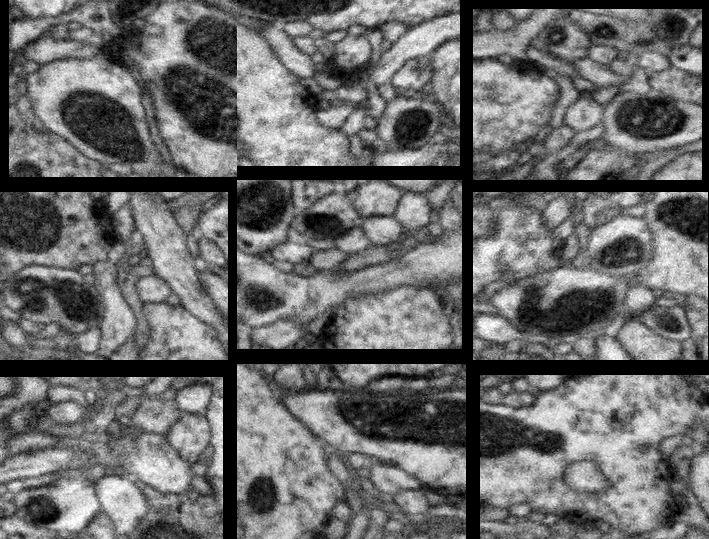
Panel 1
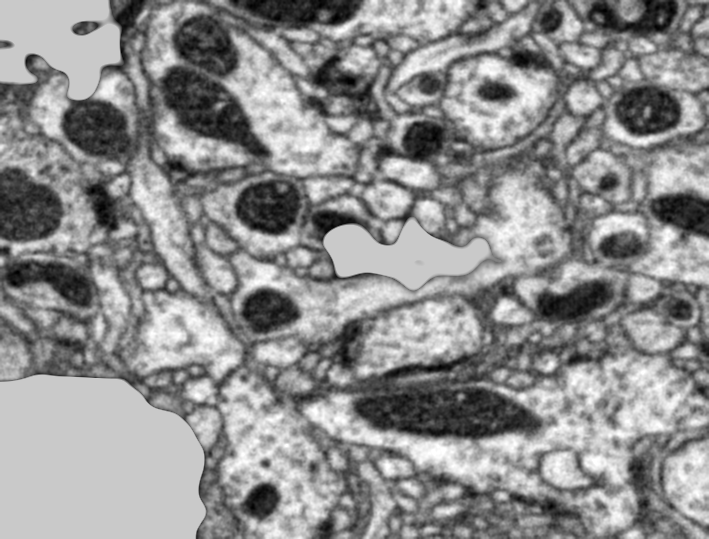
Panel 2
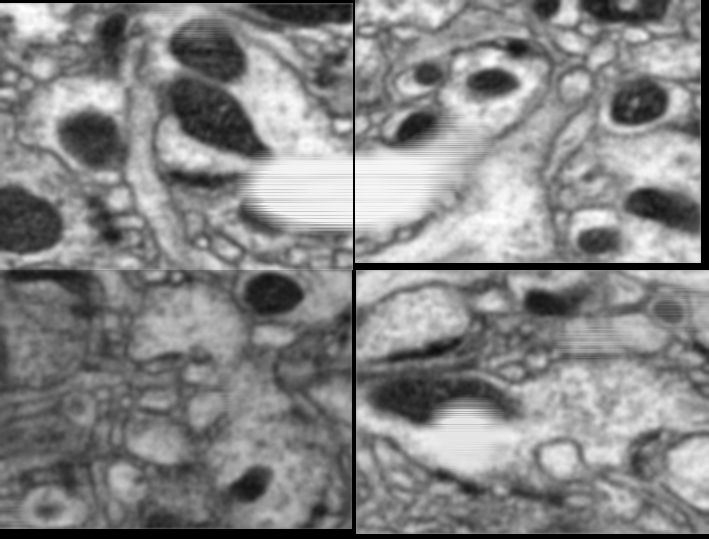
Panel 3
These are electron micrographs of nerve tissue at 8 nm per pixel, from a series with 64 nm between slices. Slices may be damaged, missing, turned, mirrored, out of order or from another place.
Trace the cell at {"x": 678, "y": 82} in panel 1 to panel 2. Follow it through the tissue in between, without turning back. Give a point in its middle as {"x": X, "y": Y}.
{"x": 689, "y": 73}

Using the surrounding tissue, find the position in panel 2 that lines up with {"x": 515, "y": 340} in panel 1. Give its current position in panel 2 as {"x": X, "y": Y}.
{"x": 534, "y": 323}

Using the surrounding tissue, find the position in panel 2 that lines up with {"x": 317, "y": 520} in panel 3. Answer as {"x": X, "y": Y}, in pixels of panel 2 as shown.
{"x": 324, "y": 537}

